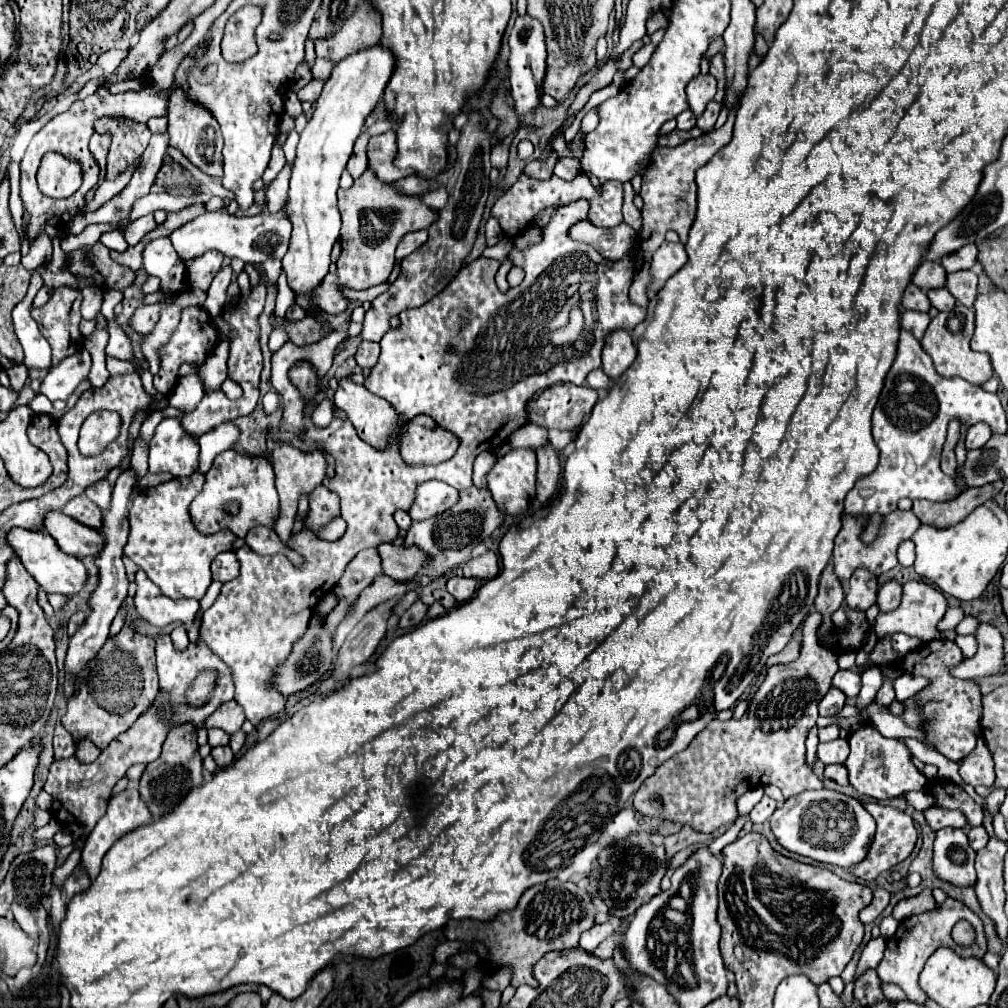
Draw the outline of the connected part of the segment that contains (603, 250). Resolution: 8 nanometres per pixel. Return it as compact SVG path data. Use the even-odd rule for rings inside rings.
M583 221L571 227L571 237L593 245L605 259L615 261L631 249L631 245L637 239L637 233L627 223L621 223L613 229L601 229L589 221Z

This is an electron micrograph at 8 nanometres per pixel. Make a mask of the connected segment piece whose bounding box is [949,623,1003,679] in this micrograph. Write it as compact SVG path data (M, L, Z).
M979 623L975 637L977 637L975 657L949 669L949 673L957 679L977 679L985 675L997 675L1003 669L1003 637L999 629L989 623Z

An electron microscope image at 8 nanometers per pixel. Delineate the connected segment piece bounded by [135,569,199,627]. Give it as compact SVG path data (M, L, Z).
M143 569L135 573L135 583L137 583L137 595L135 595L135 607L139 611L139 621L141 623L151 623L157 627L165 627L173 621L191 625L193 617L199 611L199 601L195 599L179 599L173 601L165 597L155 583L145 575Z

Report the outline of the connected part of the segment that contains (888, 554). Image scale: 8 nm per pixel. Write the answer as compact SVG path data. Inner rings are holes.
M893 511L891 515L885 515L881 525L879 525L879 533L875 537L875 541L871 543L865 543L861 541L861 533L863 533L863 527L867 525L867 517L865 515L847 515L843 513L843 525L841 525L841 531L835 539L835 549L833 549L833 565L835 565L835 573L839 575L841 581L847 581L851 577L851 573L859 567L865 567L869 569L871 573L875 575L881 575L883 571L889 571L897 565L897 547L909 539L921 525L921 521L915 517L913 511Z

